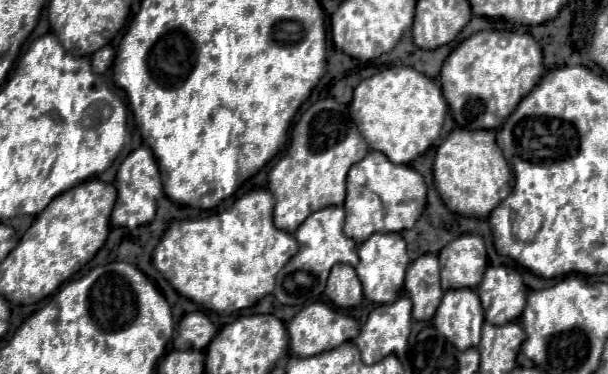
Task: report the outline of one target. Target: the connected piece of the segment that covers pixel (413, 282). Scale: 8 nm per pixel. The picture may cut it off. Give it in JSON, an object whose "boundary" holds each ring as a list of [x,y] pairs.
{"boundary":[[[423,254],[411,262],[405,276],[405,292],[413,302],[413,318],[431,320],[443,296],[439,286],[439,260],[435,254]]]}

